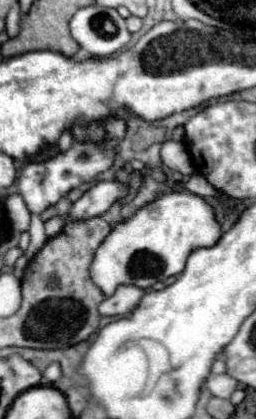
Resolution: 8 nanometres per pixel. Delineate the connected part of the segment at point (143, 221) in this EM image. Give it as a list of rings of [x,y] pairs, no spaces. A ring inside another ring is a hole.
[[[173,192],[155,198],[129,220],[117,224],[105,242],[99,246],[91,264],[91,278],[111,296],[119,284],[135,284],[151,288],[155,282],[165,282],[169,276],[179,274],[185,268],[187,256],[203,246],[215,246],[221,236],[221,226],[215,218],[215,210],[201,196],[191,192]],[[159,264],[159,278],[157,278]]]

